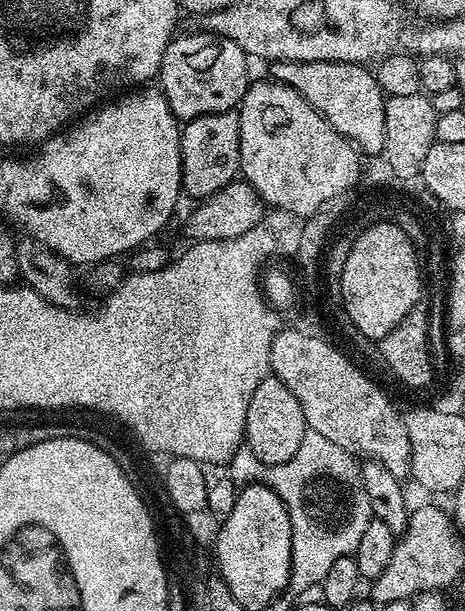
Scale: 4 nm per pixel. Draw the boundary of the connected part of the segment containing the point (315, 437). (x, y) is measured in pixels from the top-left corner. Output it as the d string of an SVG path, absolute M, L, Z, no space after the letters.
M314 429L305 431L298 450L283 464L263 464L243 445L228 462L227 476L238 487L254 483L267 486L287 507L292 535L288 588L295 595L321 583L338 558L356 554L359 540L373 519L373 502L366 493L358 460Z

